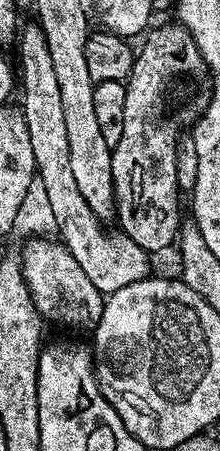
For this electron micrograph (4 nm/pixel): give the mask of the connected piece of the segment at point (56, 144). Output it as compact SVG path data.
M24 23L17 36L17 45L19 44L19 64L17 60L17 76L21 81L21 92L23 88L23 104L21 111L25 122L28 124L30 145L33 146L33 156L36 159L37 176L46 187L47 197L50 199L50 206L53 209L53 215L56 218L56 233L58 239L77 258L77 266L85 270L89 277L89 282L97 286L97 290L104 294L110 294L133 282L141 282L152 275L151 269L152 257L133 238L129 238L121 230L115 232L106 232L104 221L89 210L89 204L85 198L81 198L81 190L77 190L77 182L73 179L73 169L69 163L69 137L65 130L65 114L61 103L61 89L57 83L57 74L53 70L53 57L49 54L49 42L45 42L45 34L39 28L38 23Z

